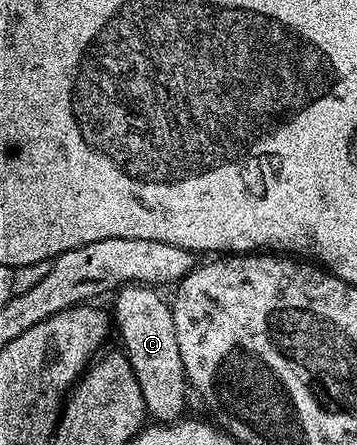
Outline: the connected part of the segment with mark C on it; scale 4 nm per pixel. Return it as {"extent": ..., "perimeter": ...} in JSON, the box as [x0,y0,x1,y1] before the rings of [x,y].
{"extent":[112,284,188,422],"perimeter":[[[128,284],[118,289],[114,300],[112,320],[116,325],[116,332],[122,335],[121,347],[124,354],[130,359],[132,370],[136,374],[136,382],[140,382],[140,394],[144,394],[144,406],[149,419],[154,422],[177,422],[183,419],[186,408],[186,392],[188,381],[184,362],[180,362],[180,346],[176,346],[176,326],[172,322],[170,304],[161,296],[161,291],[144,284]]]}

